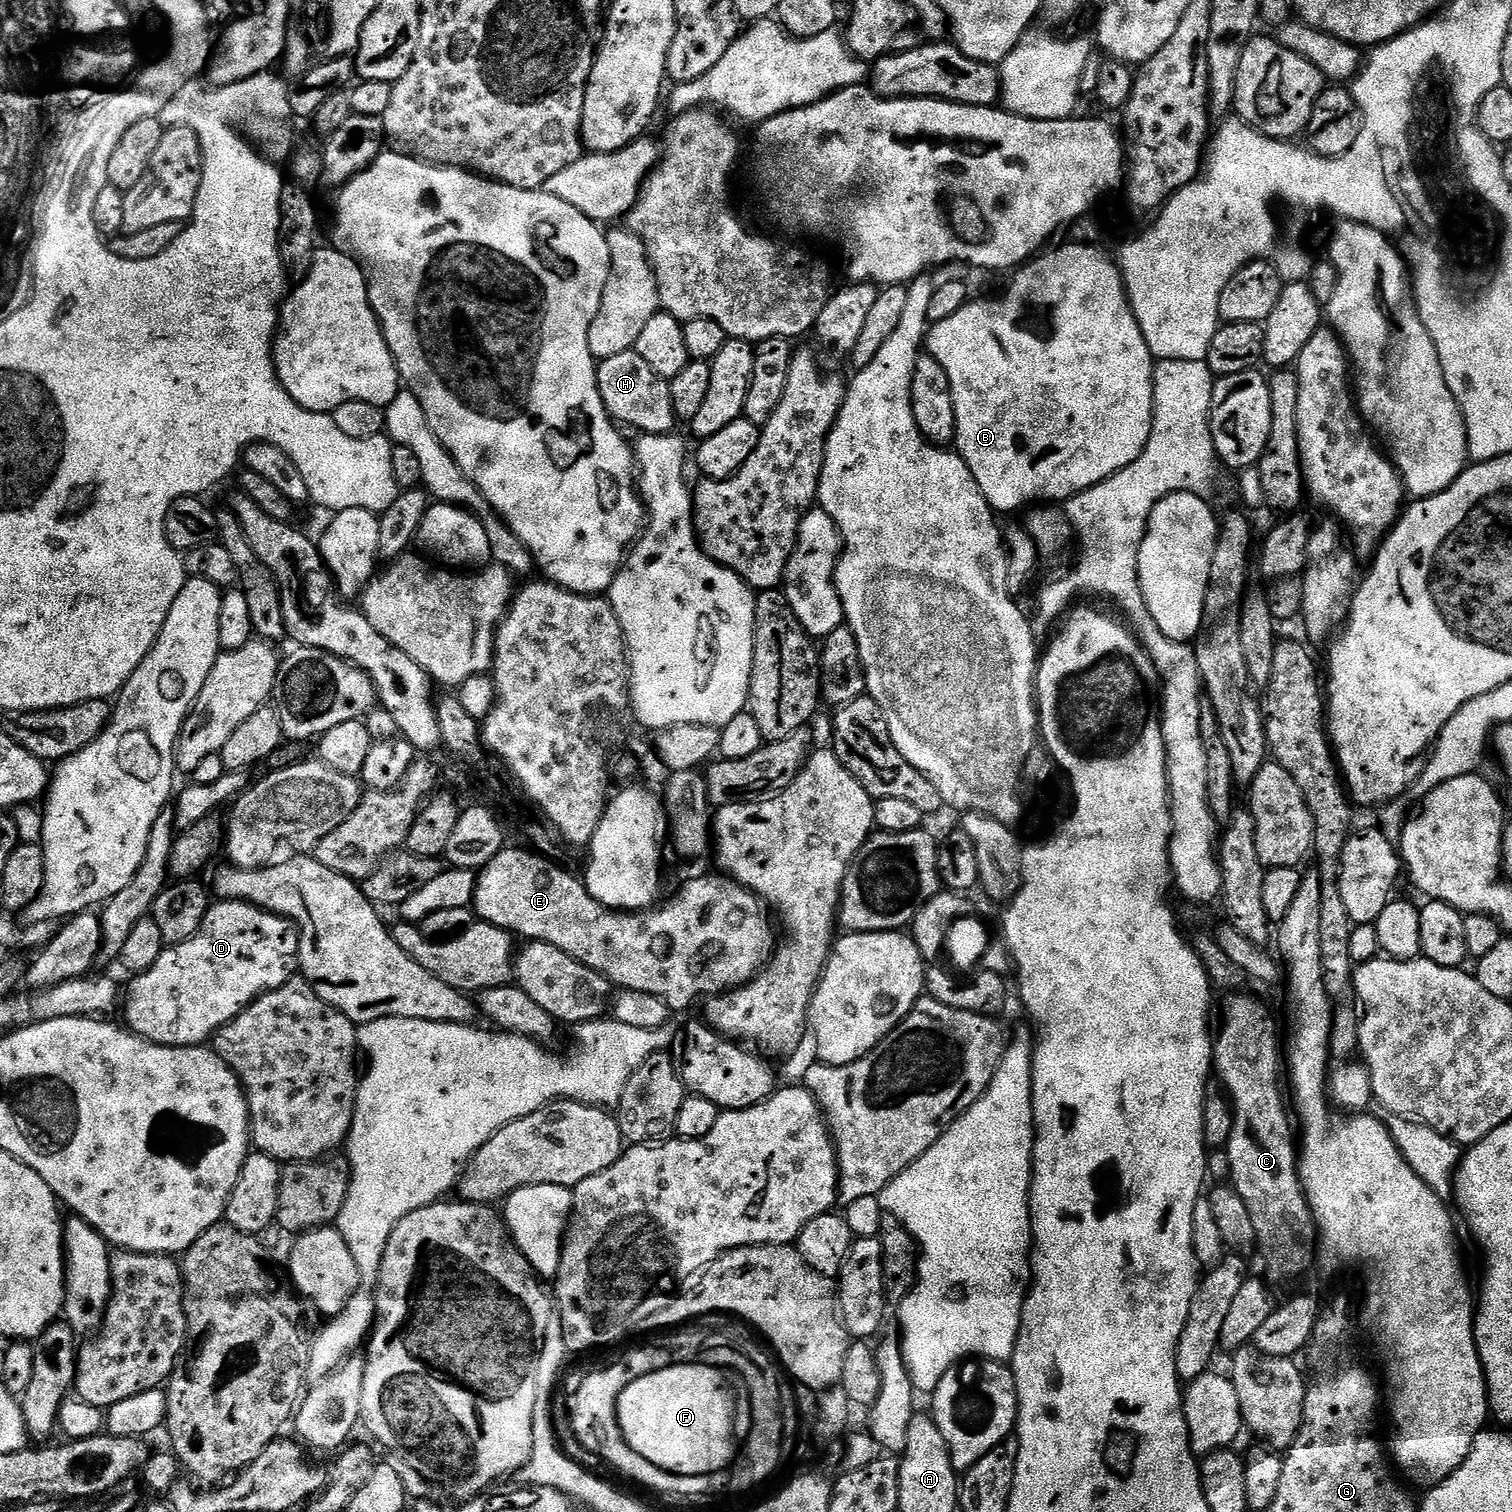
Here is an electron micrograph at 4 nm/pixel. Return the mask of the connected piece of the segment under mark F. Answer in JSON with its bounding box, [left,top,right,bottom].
[618,1362,750,1476]

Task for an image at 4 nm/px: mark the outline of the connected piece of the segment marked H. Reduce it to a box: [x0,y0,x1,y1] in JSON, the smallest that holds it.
[596,351,678,436]

